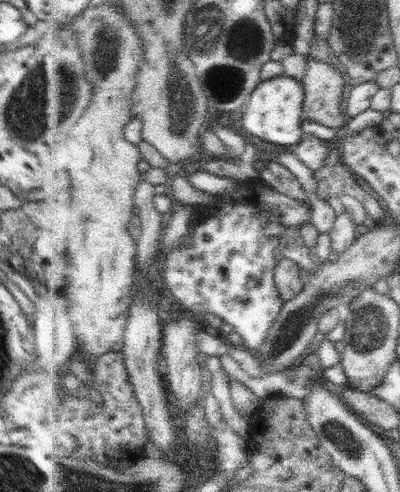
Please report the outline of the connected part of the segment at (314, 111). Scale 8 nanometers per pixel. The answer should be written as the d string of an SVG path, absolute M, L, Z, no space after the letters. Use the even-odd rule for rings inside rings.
M309 56L310 68L306 79L306 107L303 112L304 121L316 120L321 124L334 128L346 125L343 112L343 95L347 80L335 64L321 62Z

